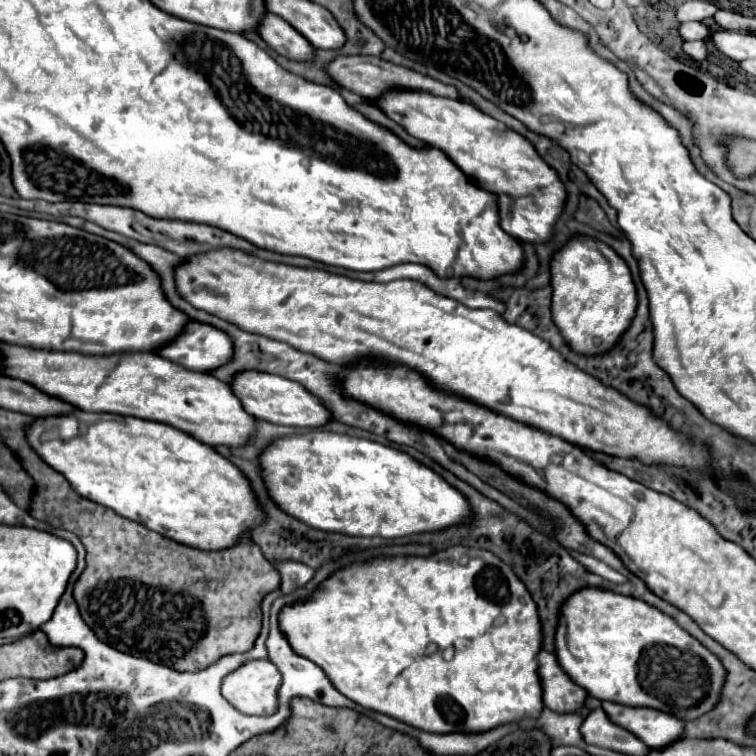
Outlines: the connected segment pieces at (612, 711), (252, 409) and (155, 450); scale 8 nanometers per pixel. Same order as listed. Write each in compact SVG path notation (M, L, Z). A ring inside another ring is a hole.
M607 701L603 703L603 711L615 725L631 731L651 749L663 749L683 739L683 721L669 713L645 707L625 707Z
M243 371L233 381L233 391L239 395L243 409L257 419L275 423L275 425L291 425L291 427L309 427L319 429L327 425L331 419L331 409L321 399L315 399L311 391L303 391L299 383L291 383L279 375L261 373L261 371Z
M75 411L53 419L37 419L31 429L27 429L27 439L45 463L67 477L81 497L93 499L177 543L203 551L223 551L235 547L243 533L249 533L255 523L263 523L263 509L259 507L259 499L247 475L213 447L191 439L191 435L183 435L183 431L175 431L175 427L167 427L165 423L111 413Z

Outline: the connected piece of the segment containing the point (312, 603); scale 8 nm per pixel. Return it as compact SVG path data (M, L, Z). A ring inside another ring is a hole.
M455 545L455 547L443 549L429 557L379 557L369 563L349 565L337 571L331 579L327 579L321 585L321 589L313 593L309 601L285 607L279 615L279 625L283 633L287 635L287 641L295 649L295 653L317 663L325 671L333 687L341 691L341 695L345 695L347 699L355 701L357 705L365 709L391 715L393 719L401 719L401 723L407 723L427 733L437 733L437 735L447 735L447 733L457 733L457 731L459 733L485 733L485 731L491 731L507 723L517 723L523 717L537 719L545 705L541 677L539 677L539 661L537 661L537 655L543 645L543 629L539 627L539 611L535 611L535 601L531 599L531 595L527 595L527 587L517 579L511 567L507 567L491 551ZM431 643L437 645L435 653L427 651ZM445 650L449 650L451 652L449 655L452 656L444 657Z

